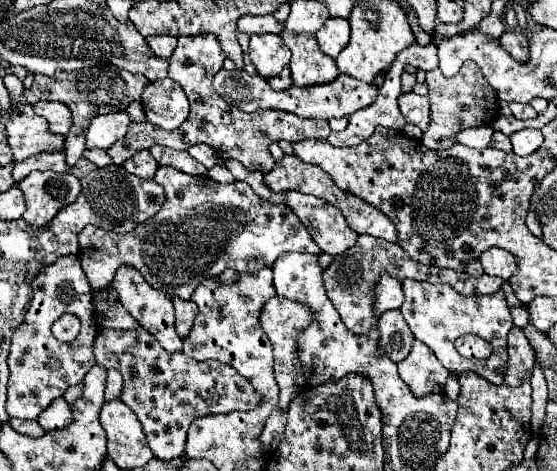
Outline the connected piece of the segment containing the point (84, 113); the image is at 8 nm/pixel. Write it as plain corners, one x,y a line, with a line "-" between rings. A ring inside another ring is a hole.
100,65
100,67
88,67
80,71
56,71
54,77
46,75
34,75
34,83
28,91
24,91
24,97
30,105
38,101
60,101
66,103
66,107
72,111
72,127
70,127
70,149
66,149
66,161
68,165
76,165
76,161
82,157
86,145
86,129
90,121
100,113
116,113
126,109
132,101
140,99
144,87
148,85
146,77
126,73
124,69
114,69
112,65

